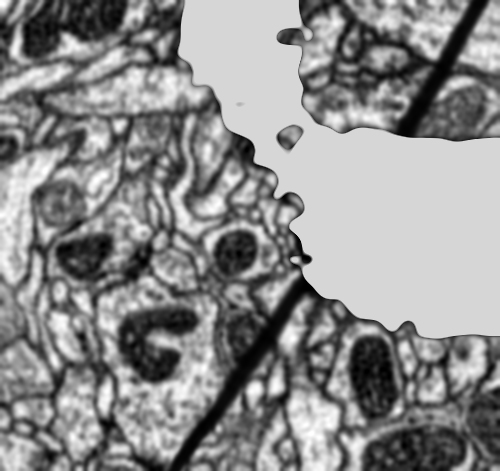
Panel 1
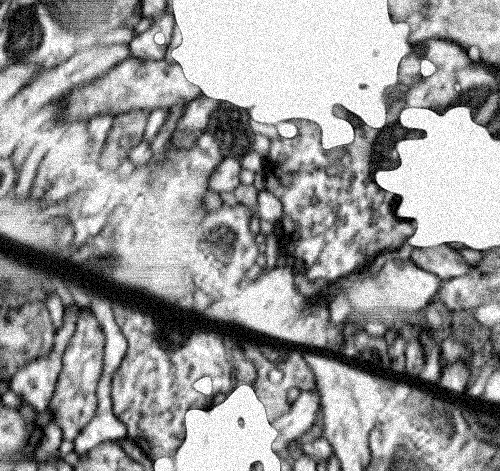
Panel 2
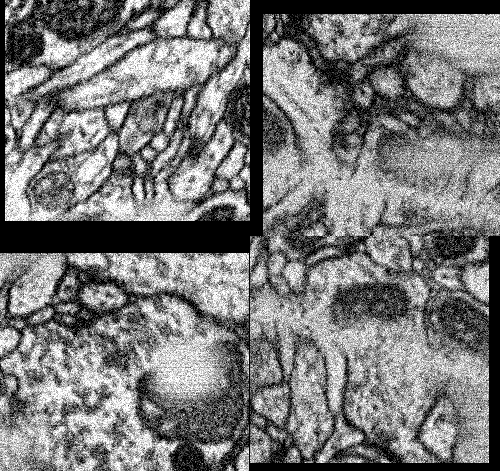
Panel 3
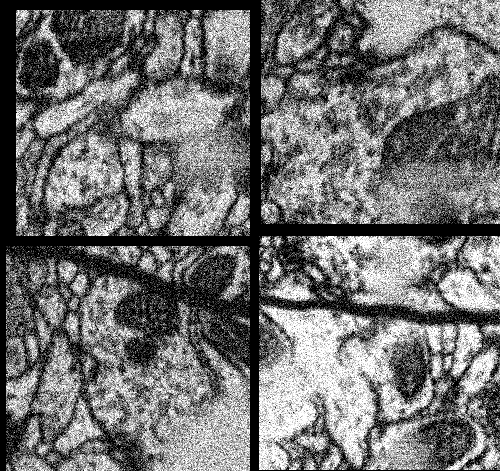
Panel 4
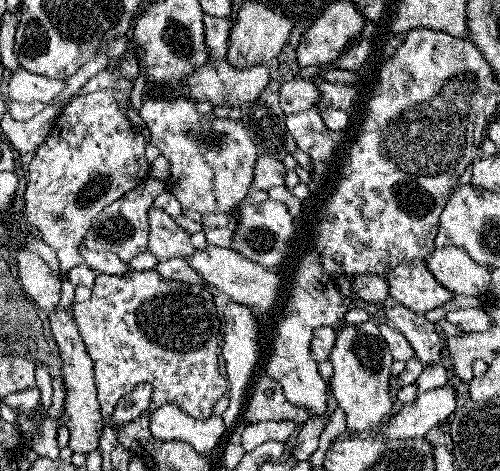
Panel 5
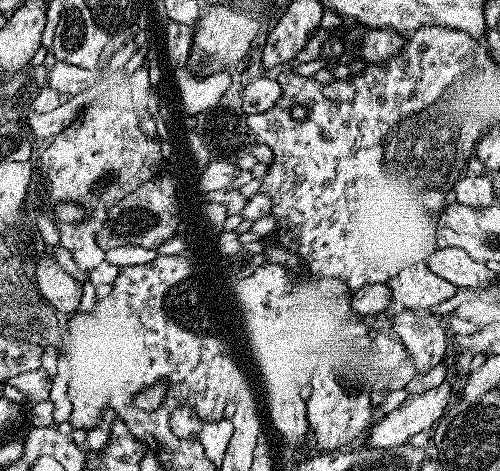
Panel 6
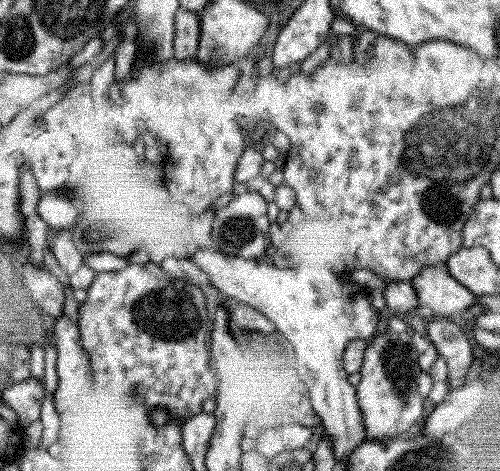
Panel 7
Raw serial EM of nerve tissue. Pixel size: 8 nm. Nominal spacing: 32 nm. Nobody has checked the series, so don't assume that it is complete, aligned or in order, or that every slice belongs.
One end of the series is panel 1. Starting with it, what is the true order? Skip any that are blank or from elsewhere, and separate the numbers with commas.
1, 3, 2, 4, 7, 6, 5

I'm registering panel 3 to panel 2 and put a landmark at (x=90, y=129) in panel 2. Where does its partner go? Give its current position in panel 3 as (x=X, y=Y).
(x=108, y=113)

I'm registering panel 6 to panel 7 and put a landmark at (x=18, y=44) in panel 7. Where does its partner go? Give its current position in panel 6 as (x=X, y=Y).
(x=73, y=36)

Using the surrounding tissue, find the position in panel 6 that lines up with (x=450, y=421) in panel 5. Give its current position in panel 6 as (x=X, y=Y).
(x=435, y=428)

